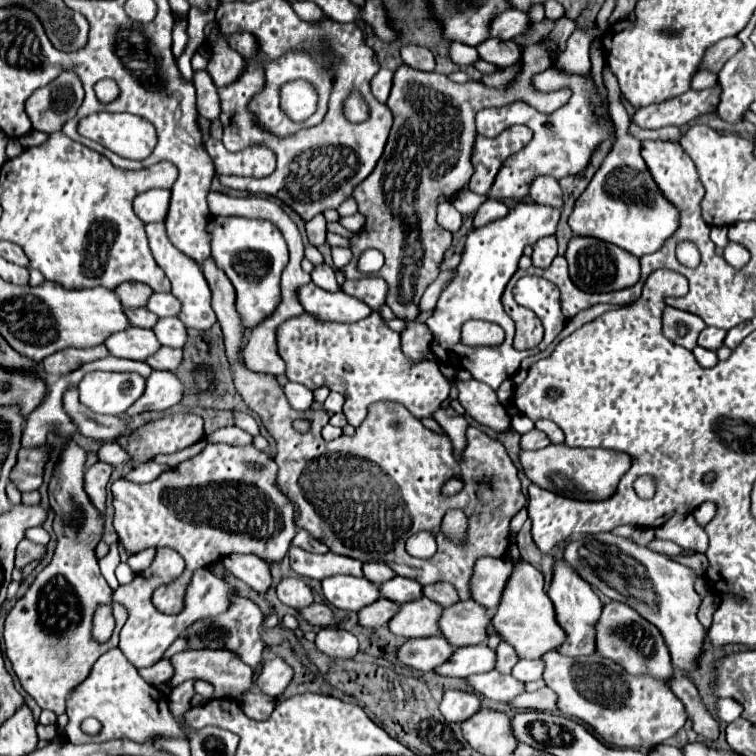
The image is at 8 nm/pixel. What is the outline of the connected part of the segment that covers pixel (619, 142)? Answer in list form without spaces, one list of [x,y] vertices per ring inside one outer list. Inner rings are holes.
[[[607,65],[603,67],[603,77],[609,91],[609,111],[617,129],[617,139],[589,187],[577,199],[569,217],[569,225],[575,235],[595,237],[613,243],[635,257],[643,257],[661,249],[661,245],[665,245],[665,241],[677,231],[679,213],[677,207],[665,199],[661,189],[657,189],[657,183],[653,181],[653,175],[641,157],[641,141],[629,133],[631,119],[619,101],[617,77],[613,77]]]

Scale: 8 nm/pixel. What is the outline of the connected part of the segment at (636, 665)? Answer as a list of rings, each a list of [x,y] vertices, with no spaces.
[[[611,601],[603,607],[603,615],[597,623],[597,653],[613,659],[629,673],[653,673],[657,679],[669,681],[673,675],[673,665],[669,649],[655,625],[649,625],[635,609],[621,601]]]

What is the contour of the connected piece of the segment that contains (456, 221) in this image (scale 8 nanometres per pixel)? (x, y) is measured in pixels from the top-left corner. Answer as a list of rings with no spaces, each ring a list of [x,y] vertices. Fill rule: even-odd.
[[[443,201],[437,209],[437,223],[447,231],[457,231],[461,227],[461,213],[451,205],[451,201]]]

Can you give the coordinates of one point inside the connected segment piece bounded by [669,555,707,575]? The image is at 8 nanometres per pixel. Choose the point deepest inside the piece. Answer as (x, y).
(697, 562)

